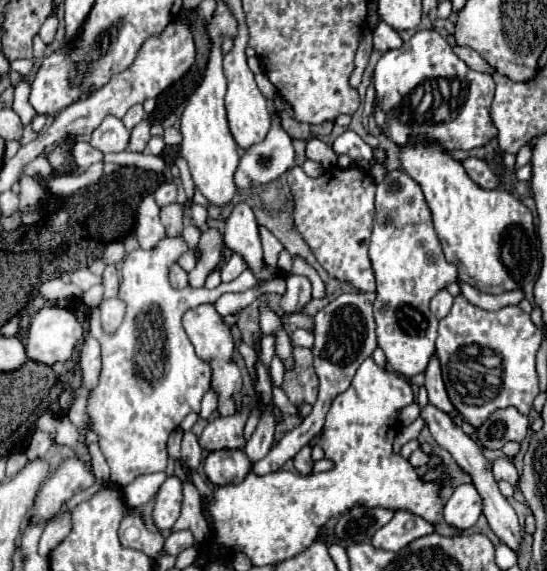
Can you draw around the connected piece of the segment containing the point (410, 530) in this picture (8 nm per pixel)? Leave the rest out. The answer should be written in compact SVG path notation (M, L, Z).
M398 510L394 514L394 520L390 520L386 526L382 526L370 540L370 544L374 548L380 550L390 550L396 552L400 548L404 548L406 544L414 542L420 536L426 536L434 530L434 526L426 520L422 520L420 516L414 516L406 510Z

